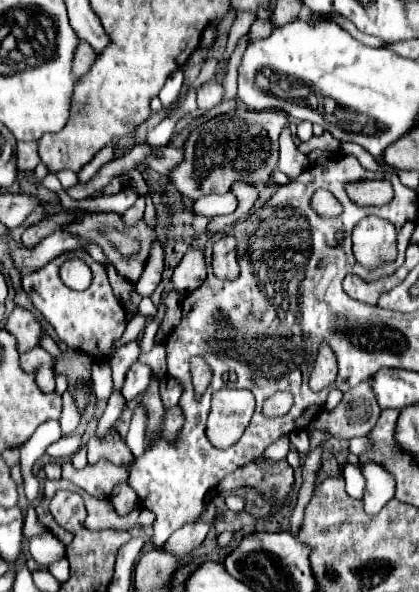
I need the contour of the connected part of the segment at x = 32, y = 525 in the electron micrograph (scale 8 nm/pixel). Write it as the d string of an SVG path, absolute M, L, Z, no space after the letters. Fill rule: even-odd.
M29 506L27 516L25 516L25 526L23 526L23 540L25 540L25 542L29 542L33 536L39 536L39 534L43 534L43 532L47 532L47 530L37 522L35 508L33 508L33 506Z

